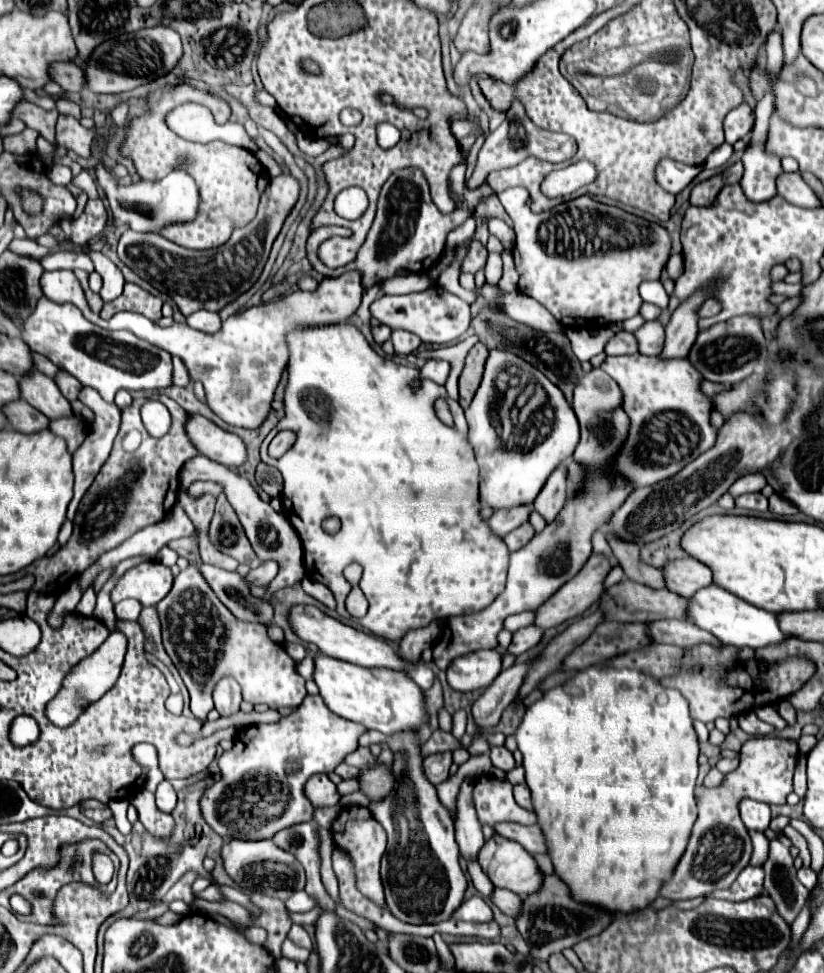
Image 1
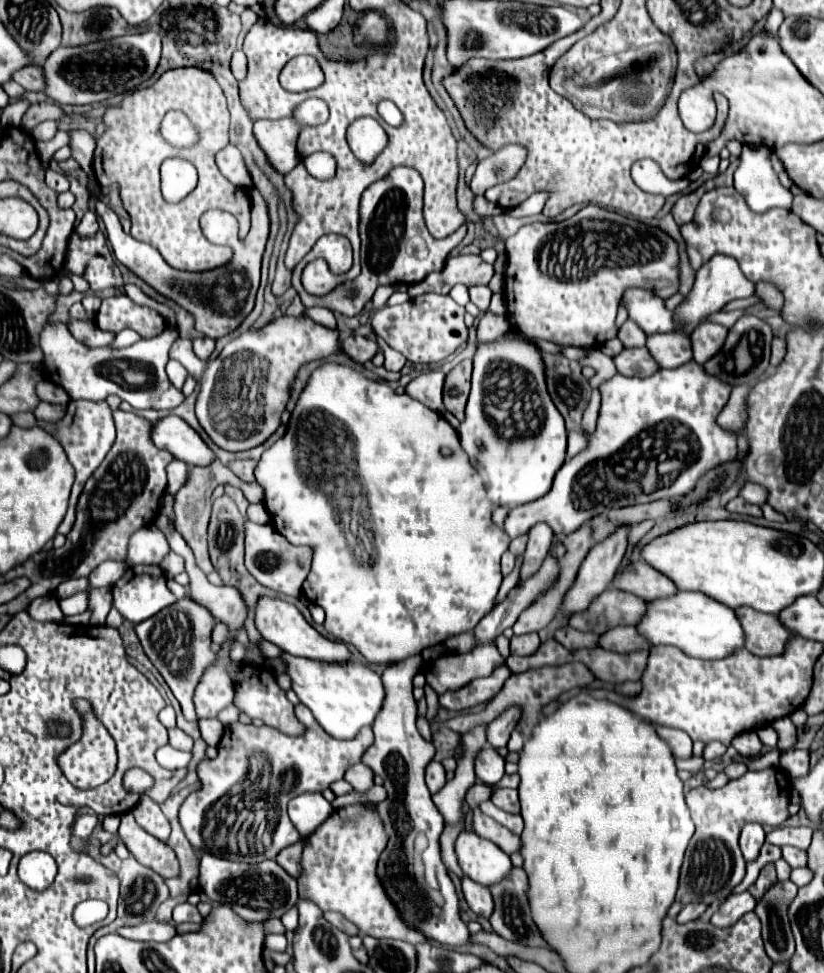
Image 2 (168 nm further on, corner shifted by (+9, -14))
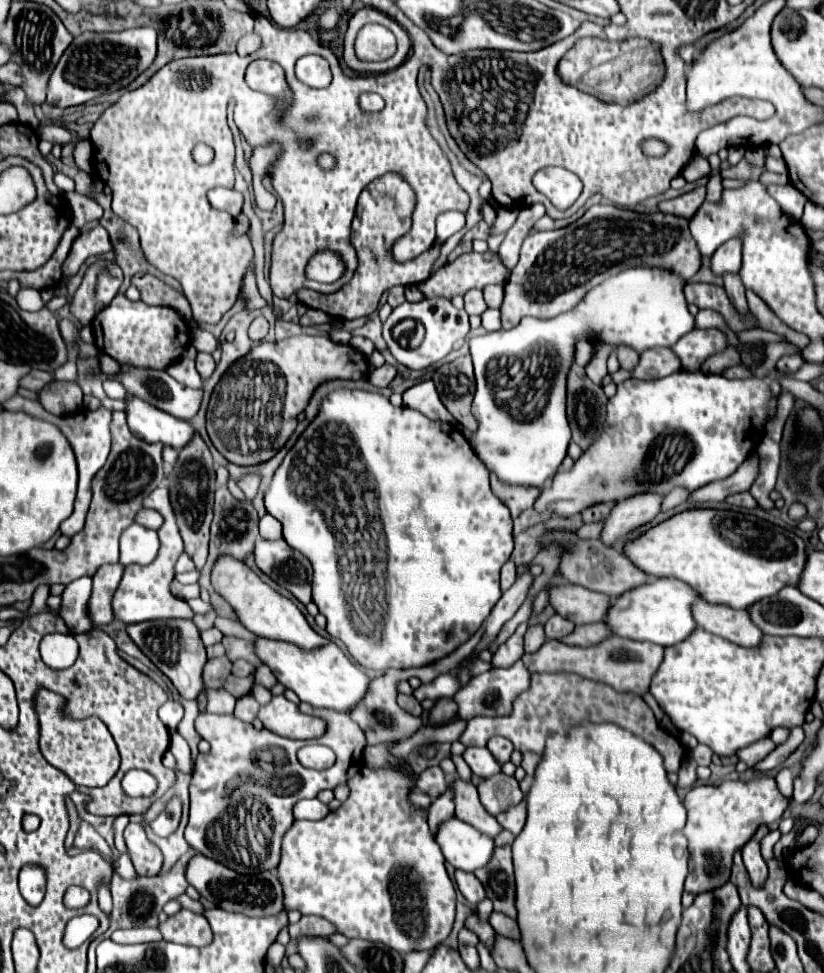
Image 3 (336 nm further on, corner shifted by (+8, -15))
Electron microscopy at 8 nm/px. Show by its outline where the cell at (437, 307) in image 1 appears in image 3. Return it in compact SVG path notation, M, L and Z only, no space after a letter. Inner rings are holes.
M424 298L420 302L404 302L398 308L394 308L390 318L384 322L384 340L388 344L388 350L400 364L404 364L412 370L424 370L430 364L442 360L452 350L454 342L466 338L468 332L470 332L468 314L464 310L454 308L452 302L446 298ZM404 320L414 320L424 326L426 334L418 346L412 346L412 342L408 342L410 340L408 332L398 332L400 322L404 322Z

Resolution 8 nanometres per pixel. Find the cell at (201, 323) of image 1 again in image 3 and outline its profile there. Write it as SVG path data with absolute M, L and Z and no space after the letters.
M198 352L198 356L196 356L196 370L200 372L202 380L208 380L212 376L214 368L216 368L214 358L210 354L206 354L206 352Z

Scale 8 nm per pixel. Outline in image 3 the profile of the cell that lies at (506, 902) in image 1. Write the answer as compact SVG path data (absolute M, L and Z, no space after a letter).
M456 870L454 878L456 878L456 884L458 884L462 896L464 896L472 906L476 906L476 904L486 896L482 884L476 880L474 874L468 874L468 872L464 872L464 870Z

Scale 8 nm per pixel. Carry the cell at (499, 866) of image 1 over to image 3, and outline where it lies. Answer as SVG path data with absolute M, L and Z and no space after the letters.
M456 816L442 822L436 830L436 842L444 858L464 872L474 872L488 864L494 852L494 840L478 832L474 826L458 820Z

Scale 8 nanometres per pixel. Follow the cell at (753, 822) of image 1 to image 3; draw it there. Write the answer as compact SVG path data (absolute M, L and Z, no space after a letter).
M752 838L744 844L742 858L744 858L744 866L746 866L746 872L750 876L752 886L762 888L762 884L768 878L768 866L766 866L762 854L760 854L760 842L756 838Z

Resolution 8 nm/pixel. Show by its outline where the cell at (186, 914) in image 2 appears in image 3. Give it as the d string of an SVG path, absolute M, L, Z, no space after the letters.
M180 910L178 914L168 916L168 920L158 926L158 930L162 932L164 940L176 944L202 948L212 942L212 930L208 920L202 914L190 910Z

